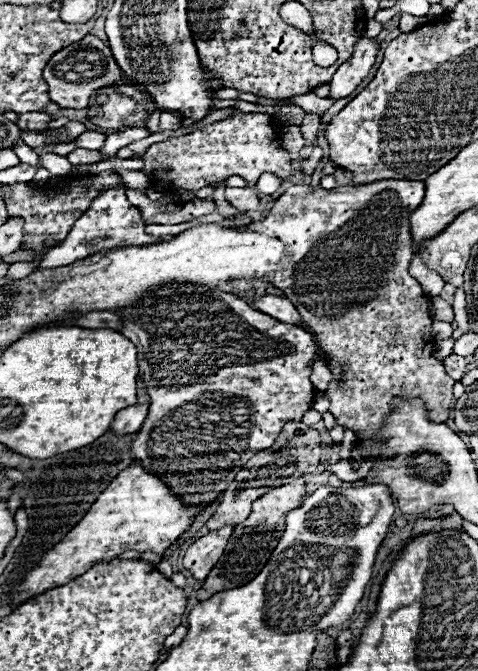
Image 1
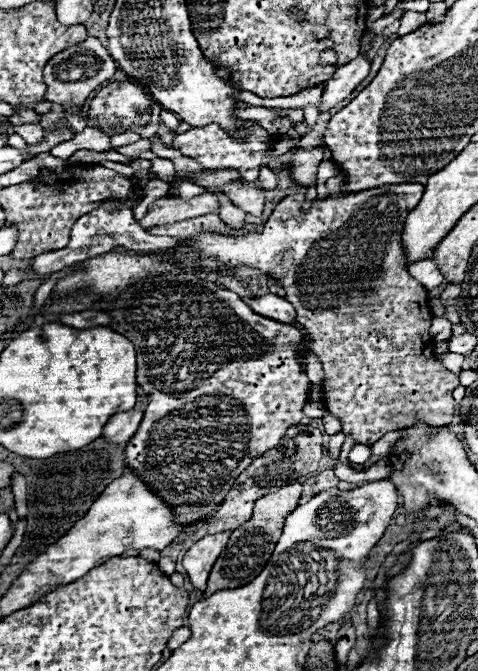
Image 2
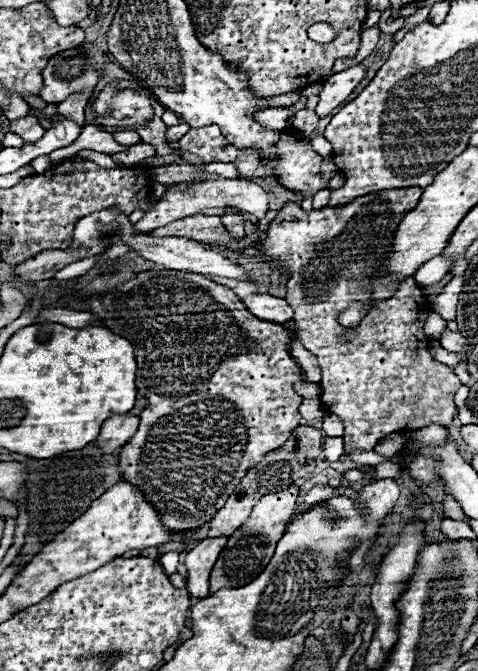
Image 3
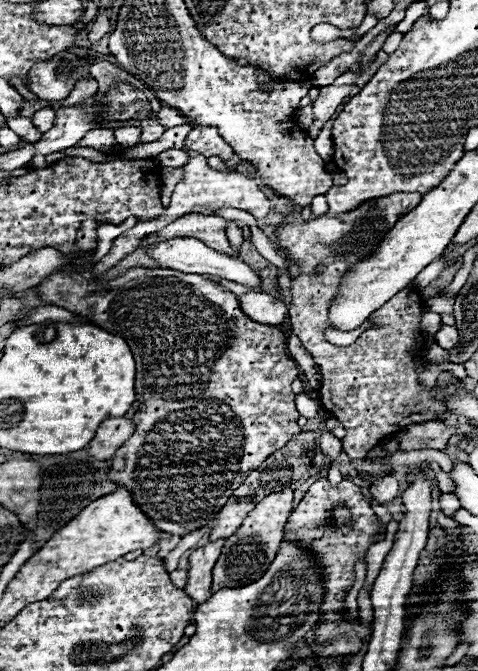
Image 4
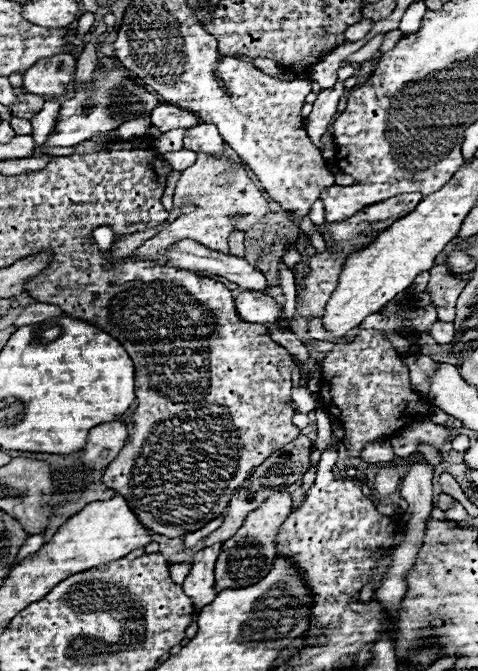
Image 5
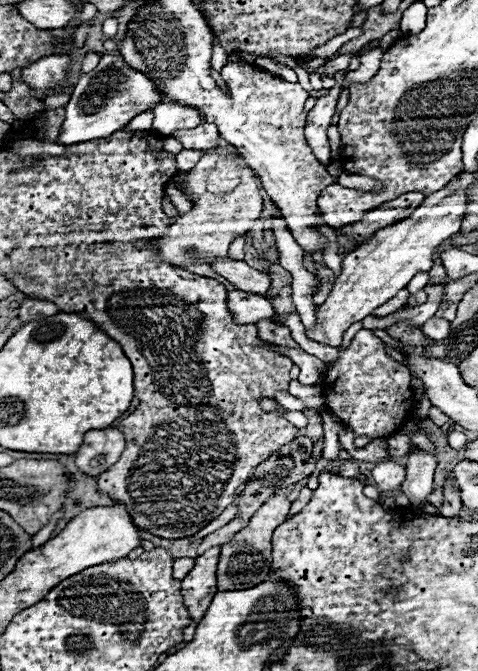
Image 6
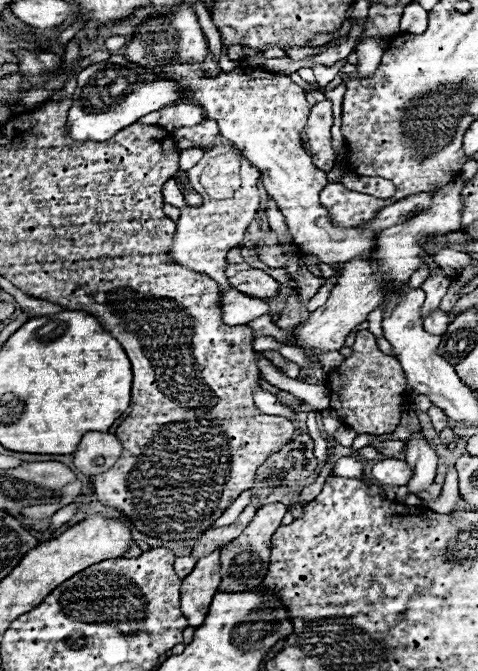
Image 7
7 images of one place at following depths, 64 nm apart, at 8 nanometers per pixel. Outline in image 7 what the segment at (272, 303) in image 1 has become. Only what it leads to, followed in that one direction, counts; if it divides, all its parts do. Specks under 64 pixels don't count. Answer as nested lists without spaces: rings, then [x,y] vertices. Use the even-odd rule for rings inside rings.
[[[234,288],[220,292],[220,308],[222,308],[222,322],[234,324],[248,324],[262,314],[268,314],[268,304],[264,300],[246,296]]]

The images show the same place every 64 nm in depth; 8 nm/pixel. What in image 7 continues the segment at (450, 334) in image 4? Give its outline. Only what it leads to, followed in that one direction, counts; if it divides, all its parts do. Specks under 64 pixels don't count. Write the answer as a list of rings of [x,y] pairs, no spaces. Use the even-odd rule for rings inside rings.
[[[440,308],[430,312],[426,318],[424,318],[424,328],[430,332],[430,334],[436,334],[436,336],[442,336],[448,328],[448,314],[442,312]]]

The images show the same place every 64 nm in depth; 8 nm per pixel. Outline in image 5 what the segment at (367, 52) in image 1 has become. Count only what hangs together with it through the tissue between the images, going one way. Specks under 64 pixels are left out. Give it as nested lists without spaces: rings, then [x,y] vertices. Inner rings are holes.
[[[336,82],[336,86],[328,88],[328,90],[322,90],[314,102],[314,110],[310,112],[310,116],[306,118],[306,132],[310,136],[310,140],[314,142],[314,146],[318,150],[324,148],[322,144],[322,136],[326,134],[326,128],[330,126],[334,114],[336,114],[336,106],[338,106],[338,100],[344,92],[344,84],[342,82]]]

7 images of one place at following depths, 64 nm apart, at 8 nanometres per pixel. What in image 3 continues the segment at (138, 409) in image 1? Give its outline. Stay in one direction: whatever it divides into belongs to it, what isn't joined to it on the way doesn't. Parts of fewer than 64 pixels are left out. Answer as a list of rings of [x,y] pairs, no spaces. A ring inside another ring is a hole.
[[[130,414],[112,416],[102,424],[100,434],[96,438],[96,446],[102,450],[102,454],[112,454],[120,446],[124,446],[134,436],[136,430],[138,430],[138,416]]]

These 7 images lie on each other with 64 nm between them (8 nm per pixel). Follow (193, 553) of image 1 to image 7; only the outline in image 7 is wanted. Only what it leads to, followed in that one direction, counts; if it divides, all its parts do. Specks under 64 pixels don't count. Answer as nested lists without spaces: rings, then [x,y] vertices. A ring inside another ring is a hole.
[[[214,550],[206,558],[200,558],[196,568],[184,578],[180,588],[180,608],[188,618],[188,624],[198,628],[210,610],[210,602],[220,584],[220,550]]]

